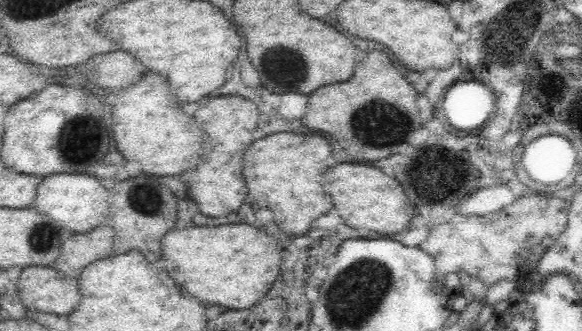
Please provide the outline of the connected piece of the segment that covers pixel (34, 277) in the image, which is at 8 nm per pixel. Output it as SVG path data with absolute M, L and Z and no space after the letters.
M27 266L16 281L26 308L56 315L70 314L80 302L75 280L63 277L54 267Z

